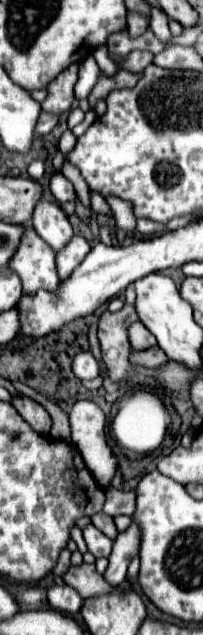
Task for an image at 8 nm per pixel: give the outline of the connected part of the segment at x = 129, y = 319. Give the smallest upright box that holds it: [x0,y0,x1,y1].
[97,304,137,382]

